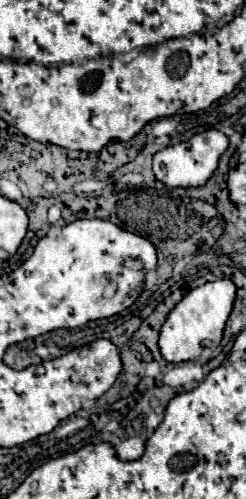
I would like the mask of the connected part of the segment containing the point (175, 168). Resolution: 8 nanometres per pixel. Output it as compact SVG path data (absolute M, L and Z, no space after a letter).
M210 129L210 131L198 133L184 143L158 151L154 155L154 175L166 187L204 187L206 181L214 175L220 155L226 149L228 149L228 137L222 131Z

